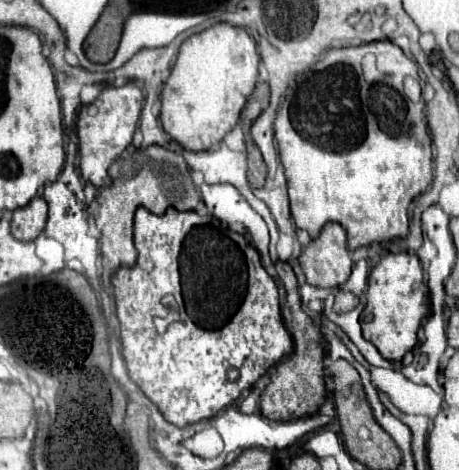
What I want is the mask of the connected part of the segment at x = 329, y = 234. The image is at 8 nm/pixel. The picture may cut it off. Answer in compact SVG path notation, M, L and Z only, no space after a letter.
M324 225L318 239L304 247L298 261L310 285L324 289L342 287L352 271L352 257L346 247L346 231L342 225Z

